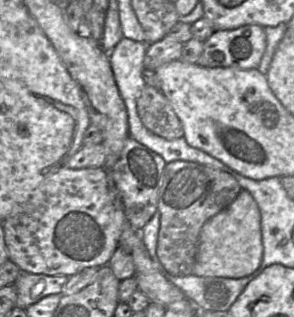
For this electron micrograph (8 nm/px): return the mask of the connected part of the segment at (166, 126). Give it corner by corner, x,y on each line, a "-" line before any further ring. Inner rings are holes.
146,84
137,100
138,115
153,133
166,139
183,137
182,124
166,96
153,86

